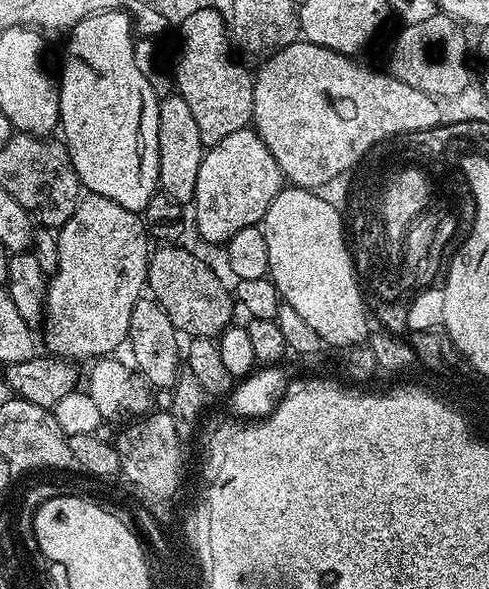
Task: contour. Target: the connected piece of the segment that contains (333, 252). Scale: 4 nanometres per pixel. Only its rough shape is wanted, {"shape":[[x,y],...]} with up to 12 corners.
{"shape":[[284,187],[268,276],[327,346],[369,338],[343,214]]}

